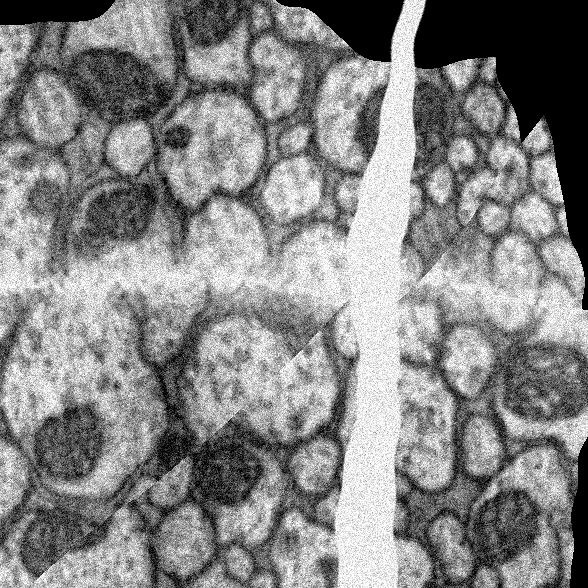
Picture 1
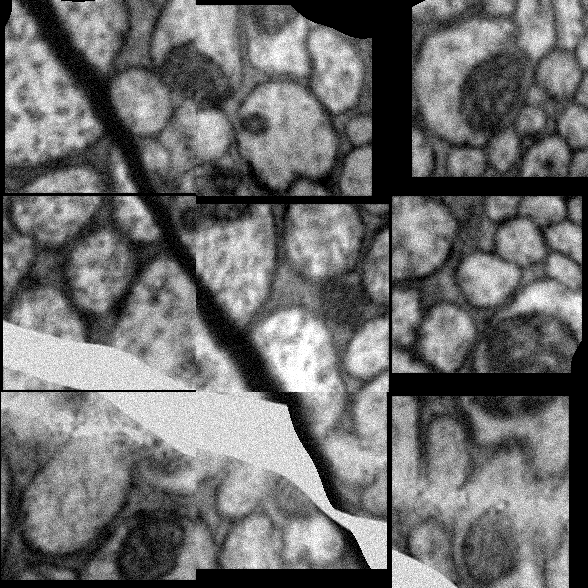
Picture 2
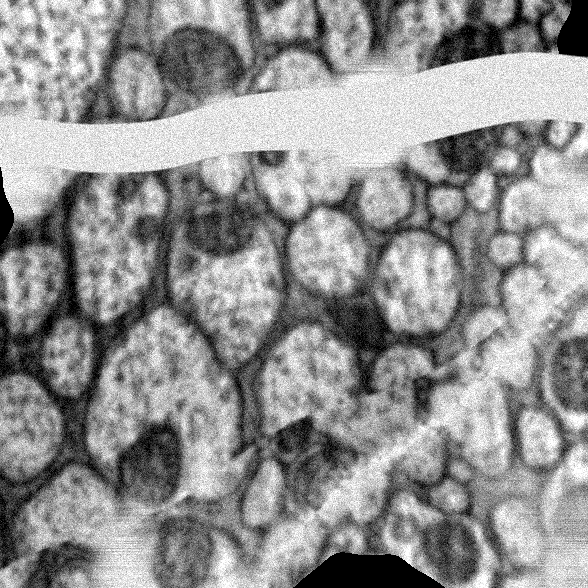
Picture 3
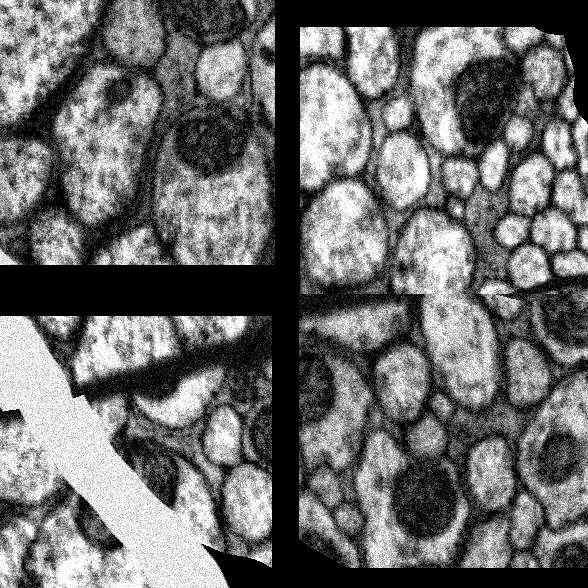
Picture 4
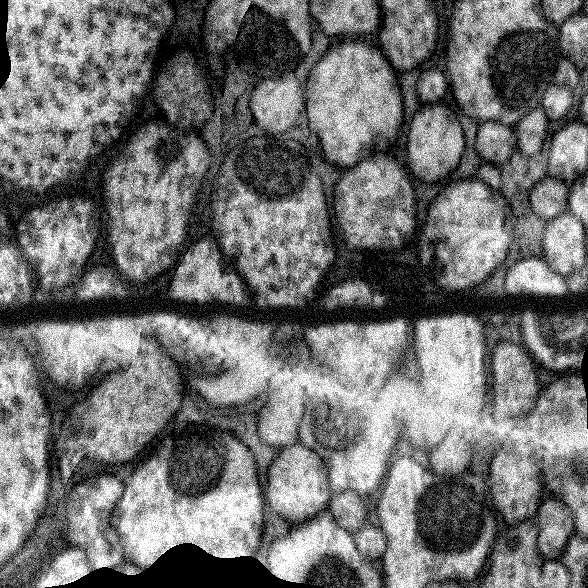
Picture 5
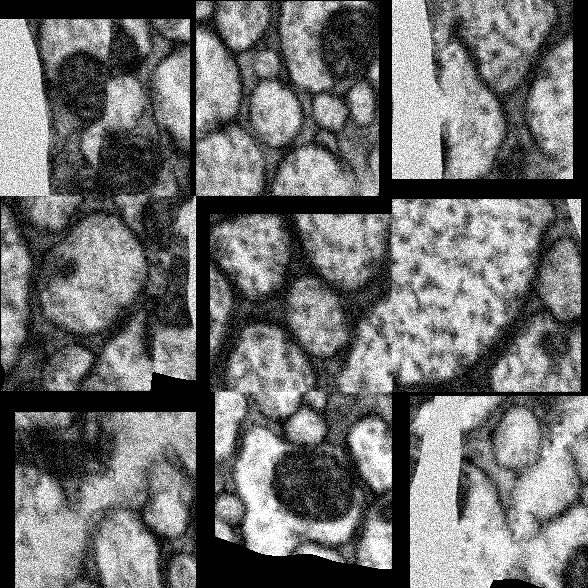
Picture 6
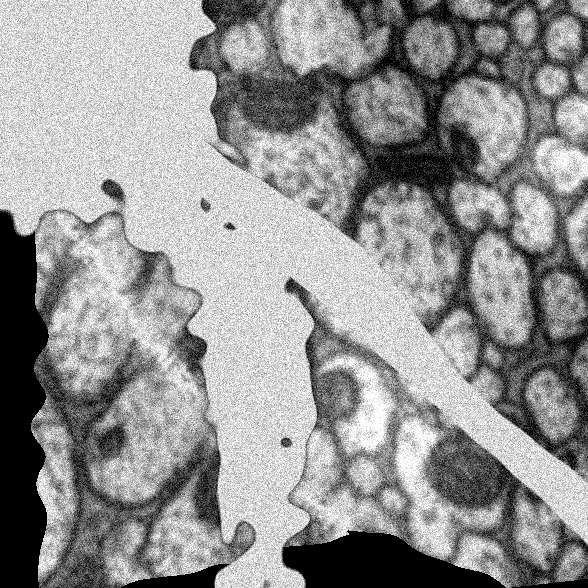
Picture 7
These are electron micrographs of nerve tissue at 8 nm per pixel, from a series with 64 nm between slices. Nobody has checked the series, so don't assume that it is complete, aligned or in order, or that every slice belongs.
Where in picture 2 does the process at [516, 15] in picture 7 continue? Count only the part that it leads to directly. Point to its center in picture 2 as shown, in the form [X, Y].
[503, 151]

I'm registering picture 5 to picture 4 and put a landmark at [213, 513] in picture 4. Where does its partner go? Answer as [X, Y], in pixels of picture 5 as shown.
[258, 495]

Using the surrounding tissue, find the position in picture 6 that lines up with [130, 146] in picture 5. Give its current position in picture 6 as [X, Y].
[518, 344]

